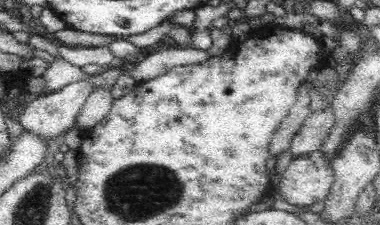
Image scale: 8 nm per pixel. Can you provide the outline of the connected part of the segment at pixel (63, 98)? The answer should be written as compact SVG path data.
M74 81L56 91L36 96L18 111L18 123L50 141L74 125L92 91L94 85L90 81Z

